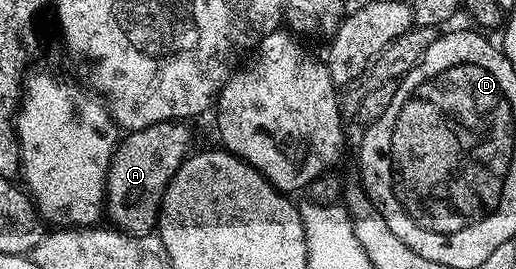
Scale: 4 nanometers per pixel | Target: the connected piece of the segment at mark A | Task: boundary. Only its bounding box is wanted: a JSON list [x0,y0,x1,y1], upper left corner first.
[104,120,190,234]

